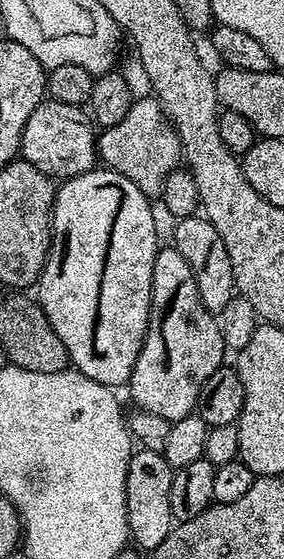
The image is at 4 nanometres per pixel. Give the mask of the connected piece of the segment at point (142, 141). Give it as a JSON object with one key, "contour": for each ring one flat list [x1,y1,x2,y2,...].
{"contour":[[153,96,135,100,130,105,128,116,124,116,120,124,105,127,97,139,101,165,128,176,128,180,132,180,132,184,136,184,136,188,140,188,140,192,144,192,151,200,161,195,164,180,171,172,179,169,183,161,178,134,162,105]]}

